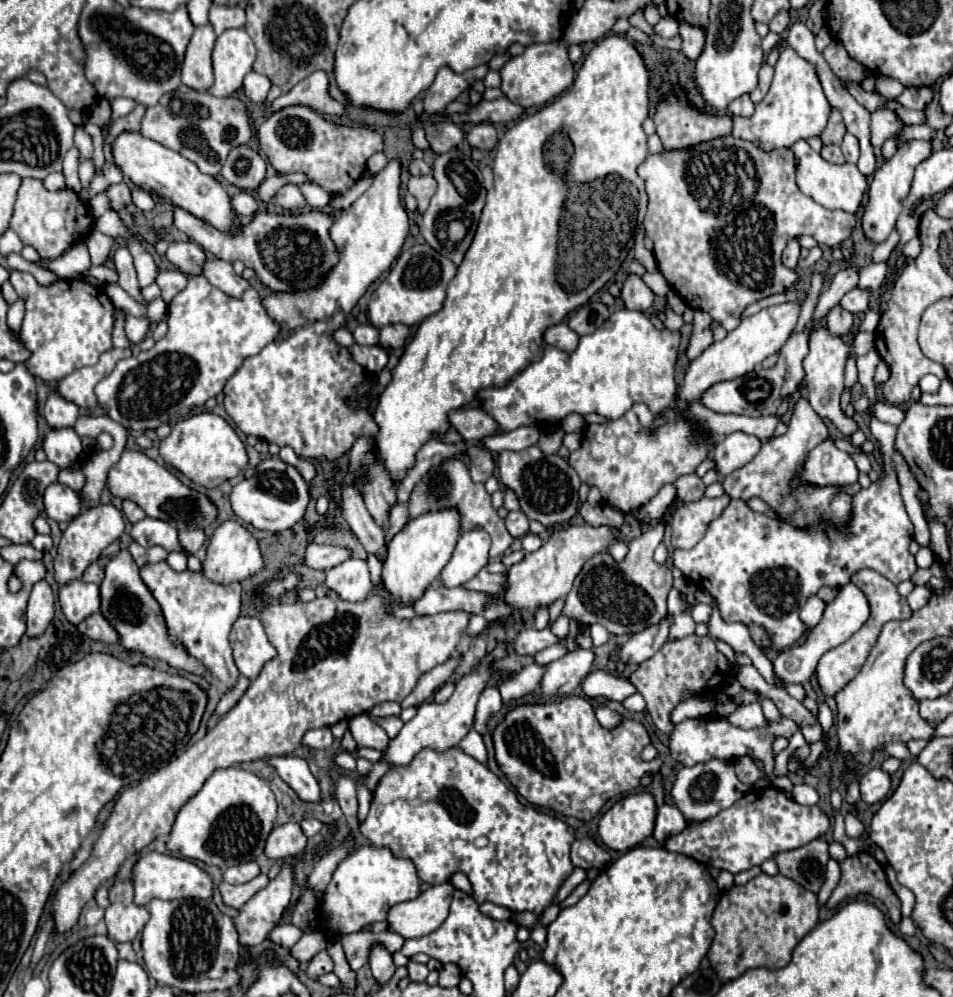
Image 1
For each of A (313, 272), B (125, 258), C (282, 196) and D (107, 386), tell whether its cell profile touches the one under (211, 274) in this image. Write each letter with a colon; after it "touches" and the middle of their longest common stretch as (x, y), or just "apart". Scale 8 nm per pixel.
A: touches (219, 258)
B: apart
C: apart
D: touches (222, 290)

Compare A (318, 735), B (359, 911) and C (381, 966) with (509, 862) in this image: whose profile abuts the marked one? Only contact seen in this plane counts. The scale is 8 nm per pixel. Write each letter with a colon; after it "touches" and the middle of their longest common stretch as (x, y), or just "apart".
A: apart
B: touches (402, 857)
C: apart

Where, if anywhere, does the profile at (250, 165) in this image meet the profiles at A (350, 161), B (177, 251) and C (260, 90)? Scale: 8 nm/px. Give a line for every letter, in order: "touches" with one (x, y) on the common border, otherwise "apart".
A: touches (263, 155)
B: apart
C: apart

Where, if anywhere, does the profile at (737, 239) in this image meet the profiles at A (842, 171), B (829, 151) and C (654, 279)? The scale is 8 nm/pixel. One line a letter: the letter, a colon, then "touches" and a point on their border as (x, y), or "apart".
A: touches (810, 196)
B: apart
C: touches (664, 278)

